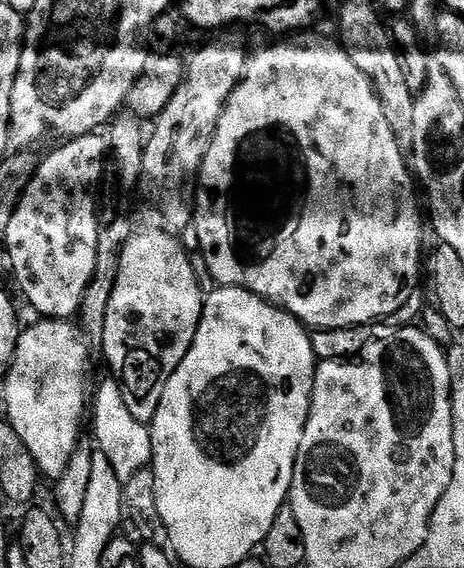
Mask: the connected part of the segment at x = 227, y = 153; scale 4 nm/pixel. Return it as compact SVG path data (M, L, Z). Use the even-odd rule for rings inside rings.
M276 43L276 44L274 44L274 45L273 45L273 47L264 47L264 48L262 48L262 49L261 49L261 51L260 51L260 52L258 52L258 53L257 53L257 55L256 55L256 52L255 52L255 54L253 54L253 55L252 55L252 56L251 56L251 58L249 58L249 60L248 60L248 68L247 68L247 69L246 69L246 70L244 70L244 75L243 75L243 76L242 76L242 77L241 77L241 78L240 78L240 83L239 83L239 85L238 85L238 86L236 86L236 88L235 88L235 89L234 89L234 93L233 93L233 94L232 94L232 96L231 96L231 97L230 97L230 98L229 98L229 99L228 99L228 100L227 100L227 101L226 101L226 109L225 109L225 110L224 110L224 112L223 112L223 113L222 113L222 117L221 117L221 118L220 118L220 120L219 120L219 121L218 121L218 129L217 129L217 130L216 130L216 132L215 132L215 133L214 133L214 137L213 137L213 138L212 138L212 140L211 140L211 141L210 141L210 149L209 149L209 150L208 150L208 152L207 152L207 153L206 153L206 157L205 157L205 158L204 158L204 164L203 164L203 165L202 165L202 166L201 166L201 167L200 167L200 177L199 177L199 180L198 180L198 186L197 186L197 188L196 188L196 190L195 190L195 192L194 192L194 232L195 232L195 231L196 231L196 239L197 239L197 241L198 241L198 242L200 242L200 245L198 245L198 251L199 251L199 252L200 252L200 253L201 253L201 254L203 254L203 255L204 255L204 256L205 256L205 257L206 257L206 265L210 265L210 273L211 273L211 274L212 274L212 276L213 276L213 277L214 277L214 278L216 278L216 282L217 282L217 284L219 284L219 286L221 286L221 287L241 287L241 288L242 288L242 289L246 289L246 290L247 290L247 291L249 291L249 292L250 292L250 293L254 293L254 294L255 294L255 295L257 295L257 296L258 296L258 298L260 298L260 299L267 299L267 300L268 300L268 302L269 302L269 303L271 303L271 304L273 304L273 305L275 305L275 306L277 306L277 307L279 307L279 308L281 308L281 309L283 309L283 310L285 310L285 311L287 311L287 312L288 312L288 314L289 314L289 315L293 315L293 316L294 316L294 318L296 318L296 319L299 319L299 320L300 320L300 322L301 322L301 323L303 323L303 324L304 324L304 326L305 326L305 328L308 328L308 329L315 329L315 328L317 328L317 327L362 327L362 326L365 326L365 325L372 325L372 322L374 322L374 321L375 321L375 319L384 319L384 318L386 318L386 317L387 317L387 315L392 315L392 314L394 314L394 313L395 313L395 311L400 311L400 310L402 310L402 309L403 309L403 307L404 307L404 306L406 306L406 305L407 305L407 303L408 303L408 302L410 302L410 301L411 301L411 299L412 299L412 294L414 294L414 293L415 293L415 291L416 291L416 286L418 286L418 285L419 285L419 283L420 283L420 254L422 254L422 253L423 253L423 251L424 251L424 227L425 227L425 231L426 231L426 219L425 219L425 216L424 216L424 219L423 219L423 217L422 217L422 216L420 216L420 207L419 207L419 205L418 205L418 204L416 204L416 191L417 191L417 195L418 195L418 187L417 187L417 184L416 184L416 183L415 183L415 182L414 182L414 175L413 175L413 172L412 172L412 171L411 171L411 170L410 170L410 163L409 163L409 160L408 160L408 159L407 159L407 158L406 158L406 151L405 151L405 148L404 148L404 147L403 147L403 146L402 146L402 144L401 144L401 142L400 142L400 140L399 140L399 139L397 139L397 138L396 138L396 134L395 134L395 133L394 133L394 129L392 129L392 128L391 128L391 127L390 127L390 121L386 121L386 112L385 112L385 110L383 110L383 109L382 109L382 101L381 101L381 100L380 100L380 99L379 99L379 98L378 98L378 96L376 96L376 90L375 90L375 89L374 89L374 85L373 85L373 84L372 84L372 83L371 83L371 81L370 81L370 80L369 80L369 79L368 79L368 77L367 77L367 75L366 75L366 73L364 73L364 72L363 72L363 71L362 71L362 69L358 69L358 66L356 66L356 64L355 64L355 63L354 63L354 61L352 61L352 60L351 60L351 57L350 57L350 56L348 56L348 54L347 54L347 52L346 52L346 51L345 51L345 50L344 50L344 48L343 48L343 46L340 46L340 45L337 45L337 44L336 44L336 43L335 43L335 45L334 45L334 44L332 44L332 43Z

